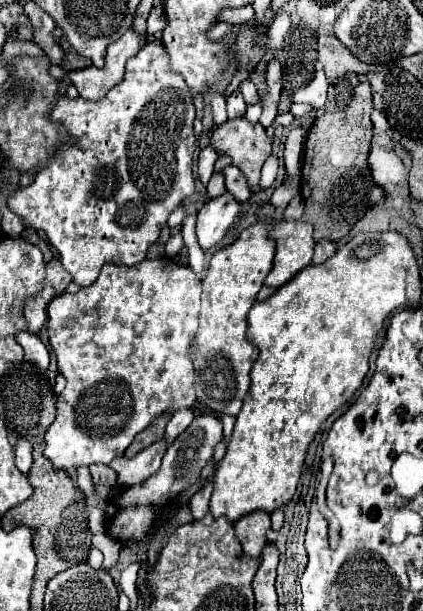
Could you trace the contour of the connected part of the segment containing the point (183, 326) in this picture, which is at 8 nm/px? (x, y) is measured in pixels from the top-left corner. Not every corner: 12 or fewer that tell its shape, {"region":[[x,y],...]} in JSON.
{"region":[[106,264],[48,304],[44,456],[110,464],[196,402],[200,278]]}

